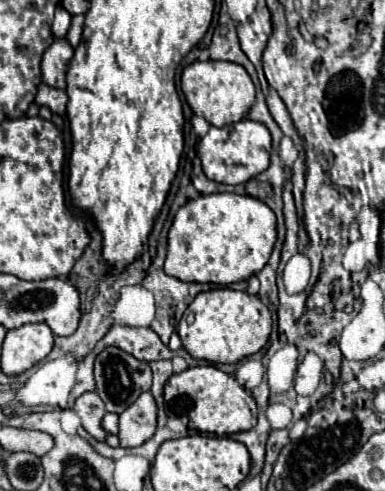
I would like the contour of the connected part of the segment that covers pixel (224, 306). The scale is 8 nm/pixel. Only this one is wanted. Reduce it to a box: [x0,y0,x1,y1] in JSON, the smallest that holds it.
[177,287,271,363]

